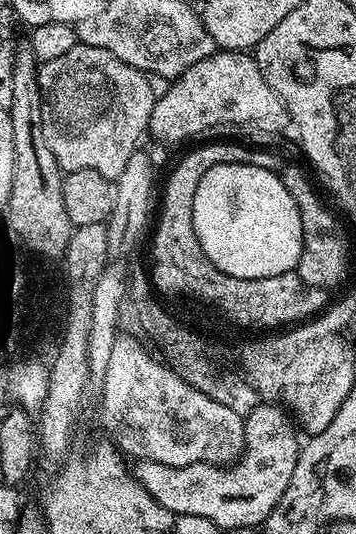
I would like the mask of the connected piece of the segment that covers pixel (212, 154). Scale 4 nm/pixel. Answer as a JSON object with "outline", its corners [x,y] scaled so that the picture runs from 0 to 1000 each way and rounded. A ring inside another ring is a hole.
{"outline":[[[598,264],[590,272],[565,272],[556,279],[537,281],[478,320],[475,333],[463,339],[463,356],[455,361],[449,356],[447,361],[447,397],[458,403],[458,425],[463,429],[508,429],[508,421],[542,421],[548,350],[559,350],[559,335],[570,335],[570,328],[581,328],[581,320],[593,320],[598,309],[713,309],[716,313],[758,316],[761,322],[784,326],[795,350],[806,350],[806,358],[829,373],[851,419],[862,414],[879,414],[879,421],[944,421],[952,416],[938,393],[921,382],[913,386],[890,371],[876,343],[857,333],[857,324],[840,311],[801,309],[789,316],[787,298],[772,288],[753,287],[744,279],[697,279],[688,272],[652,272],[643,264]],[[666,294],[677,294],[677,300],[669,300]]]}

